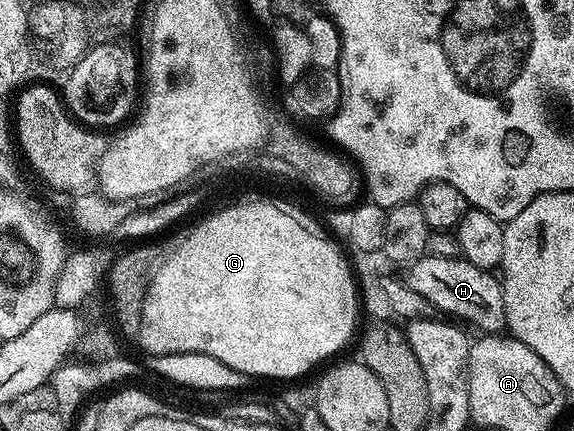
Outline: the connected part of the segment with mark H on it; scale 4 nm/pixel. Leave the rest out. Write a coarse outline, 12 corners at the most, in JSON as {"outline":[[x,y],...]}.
{"outline":[[427,254],[404,282],[482,334],[506,328],[502,282],[457,256]]}

